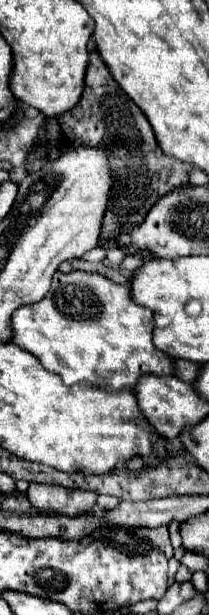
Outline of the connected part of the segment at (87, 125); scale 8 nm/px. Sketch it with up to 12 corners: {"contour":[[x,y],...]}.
{"contour":[[93,41],[81,103],[47,119],[37,171],[67,149],[105,147],[115,239],[185,185],[191,165],[159,149],[145,113]]}

